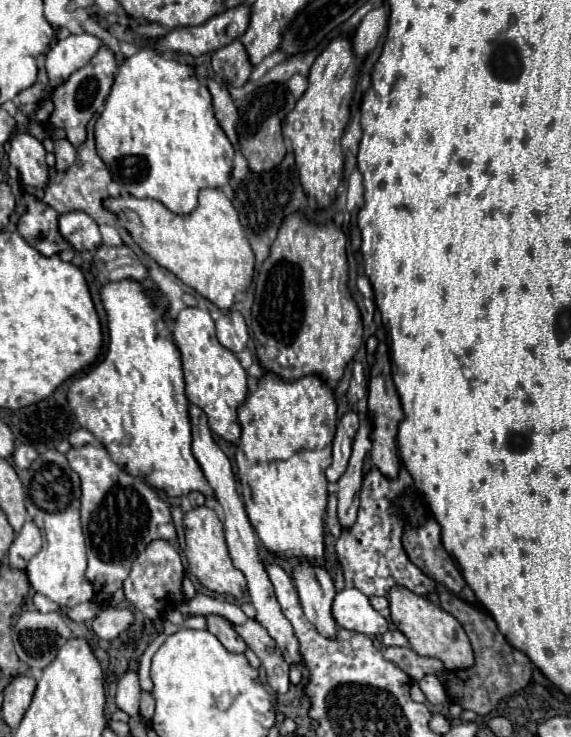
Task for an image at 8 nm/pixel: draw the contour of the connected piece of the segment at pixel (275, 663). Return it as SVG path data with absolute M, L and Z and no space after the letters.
M247 619L245 625L235 625L235 631L243 637L249 649L259 657L271 689L277 693L287 693L289 665L285 663L283 653L279 651L275 641L267 635L267 631L255 619Z

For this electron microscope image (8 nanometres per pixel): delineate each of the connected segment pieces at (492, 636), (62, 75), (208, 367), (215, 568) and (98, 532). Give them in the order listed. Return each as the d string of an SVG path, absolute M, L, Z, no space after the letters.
M449 591L439 593L439 603L441 603L441 609L451 613L461 623L461 627L469 631L469 641L473 645L475 663L467 671L459 671L459 669L449 671L449 669L445 669L443 663L439 663L439 659L421 657L411 647L387 647L383 655L387 661L393 661L397 667L401 667L413 681L421 681L429 673L437 675L441 679L451 703L457 703L461 709L471 709L479 715L487 715L503 697L523 689L531 681L533 663L529 661L529 657L525 653L517 651L515 647L511 647L505 641L505 637L497 629L493 617L485 609L475 609Z
M87 33L69 35L67 39L57 41L47 53L47 63L45 63L49 85L59 87L63 81L67 81L71 73L85 67L93 59L99 47L101 47L101 41Z
M185 307L175 317L173 341L181 351L183 375L185 375L185 395L189 403L201 407L209 419L213 433L221 435L229 443L237 443L241 437L241 425L237 419L237 407L247 397L247 373L239 359L225 349L215 335L215 323L207 309Z
M195 507L185 513L183 519L183 531L185 531L185 557L189 561L189 571L199 579L199 583L219 595L231 595L235 599L241 599L247 591L245 577L235 565L231 563L225 535L223 535L223 523L219 521L217 513L209 507Z
M73 447L67 453L67 461L81 479L81 527L89 559L85 579L95 589L93 601L99 607L107 607L111 595L127 579L131 563L139 557L139 553L155 539L173 541L177 537L175 525L171 523L171 509L159 499L155 489L141 479L123 473L103 447Z

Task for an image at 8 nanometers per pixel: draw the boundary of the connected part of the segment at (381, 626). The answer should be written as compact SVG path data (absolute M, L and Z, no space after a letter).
M343 589L335 595L333 619L339 627L363 635L383 635L389 627L359 589Z

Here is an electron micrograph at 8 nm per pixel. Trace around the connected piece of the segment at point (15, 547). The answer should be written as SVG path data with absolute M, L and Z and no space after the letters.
M27 519L23 529L11 543L9 565L15 569L25 569L29 559L41 551L41 545L43 545L43 537L41 537L39 527L31 519Z

